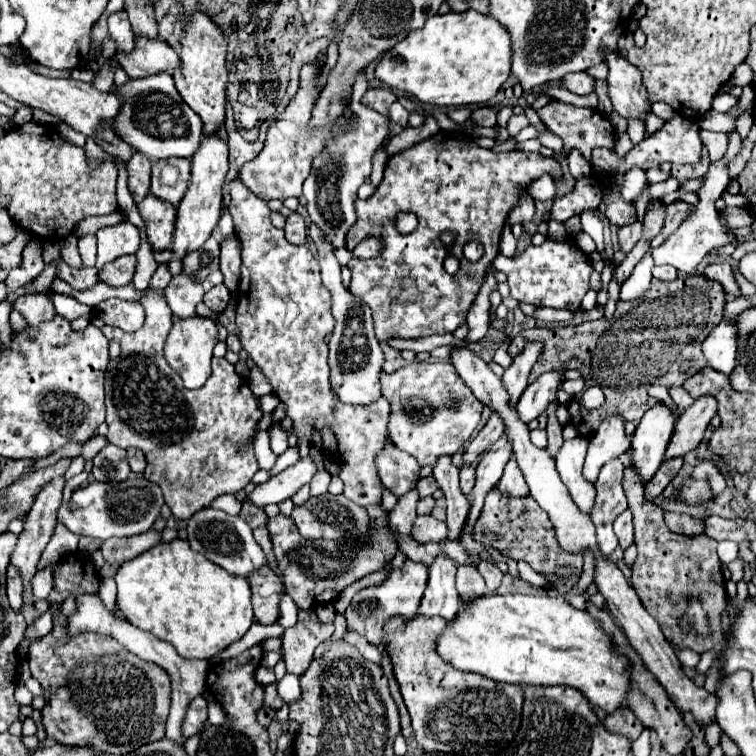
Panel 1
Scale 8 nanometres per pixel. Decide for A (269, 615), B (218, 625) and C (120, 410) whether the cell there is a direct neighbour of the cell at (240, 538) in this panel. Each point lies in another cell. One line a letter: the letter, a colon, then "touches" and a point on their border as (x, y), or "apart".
A: touches (255, 570)
B: touches (214, 562)
C: touches (198, 510)

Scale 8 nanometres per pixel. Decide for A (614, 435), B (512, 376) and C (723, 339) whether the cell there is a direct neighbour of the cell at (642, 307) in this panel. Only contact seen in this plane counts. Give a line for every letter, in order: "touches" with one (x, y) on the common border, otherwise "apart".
A: touches (605, 418)
B: touches (538, 357)
C: touches (704, 340)

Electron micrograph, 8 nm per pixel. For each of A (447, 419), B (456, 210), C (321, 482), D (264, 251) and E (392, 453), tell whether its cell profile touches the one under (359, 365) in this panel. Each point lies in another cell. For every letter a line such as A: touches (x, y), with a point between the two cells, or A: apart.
A: touches (380, 383)
B: touches (370, 312)
C: apart
D: touches (334, 393)
E: apart

